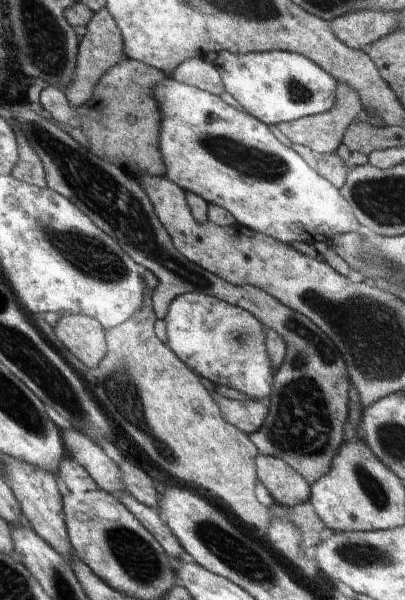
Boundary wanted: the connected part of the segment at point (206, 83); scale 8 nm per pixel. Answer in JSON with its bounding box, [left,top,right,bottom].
[172,54,245,112]

